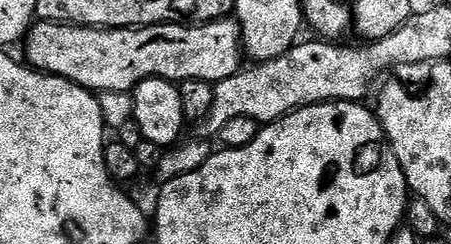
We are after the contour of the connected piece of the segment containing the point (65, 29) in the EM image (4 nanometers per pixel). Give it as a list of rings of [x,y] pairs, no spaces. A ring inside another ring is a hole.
[[[37,20],[25,35],[24,46],[24,61],[32,69],[66,78],[84,90],[102,95],[130,93],[148,78],[162,78],[178,84],[216,84],[235,76],[243,66],[241,27],[233,20],[116,28]]]

